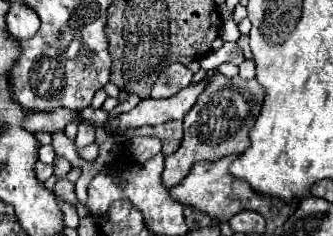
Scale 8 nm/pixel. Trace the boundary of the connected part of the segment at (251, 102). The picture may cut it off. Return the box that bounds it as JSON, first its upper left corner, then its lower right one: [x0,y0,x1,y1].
[162,74,264,186]

